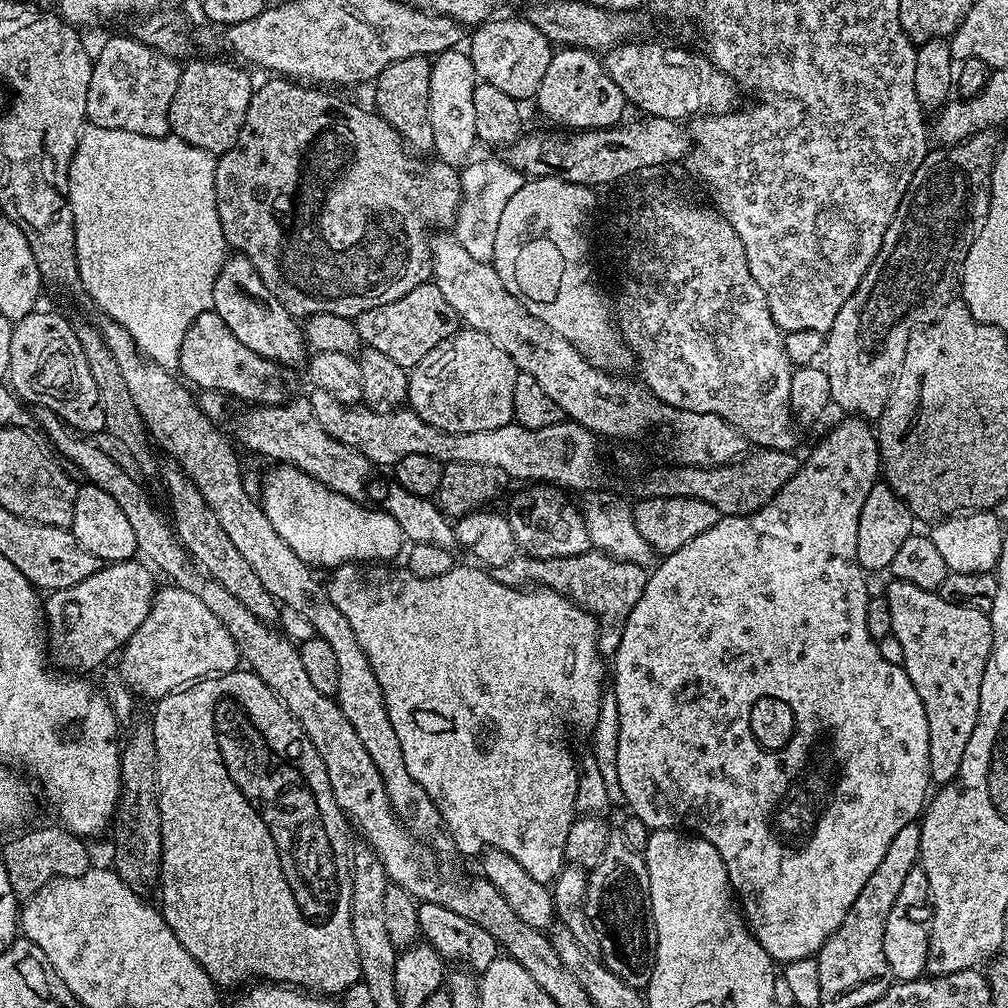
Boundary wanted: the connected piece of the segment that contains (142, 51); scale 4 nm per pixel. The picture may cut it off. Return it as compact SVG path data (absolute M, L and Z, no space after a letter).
M128 36L110 37L100 53L95 53L90 90L86 90L87 123L150 138L169 135L170 102L174 102L174 90L178 90L181 65L164 52Z

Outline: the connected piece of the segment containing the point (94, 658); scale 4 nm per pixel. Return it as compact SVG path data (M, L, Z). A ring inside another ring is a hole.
M139 559L118 560L115 562L105 563L97 572L90 574L90 578L86 578L82 582L78 582L78 586L70 586L69 588L58 588L51 593L52 596L46 600L46 636L50 641L50 652L56 655L56 660L61 664L59 667L64 670L80 670L76 668L96 668L103 660L108 660L117 655L123 649L124 643L132 637L134 630L138 630L138 626L142 626L142 622L146 622L146 618L152 609L152 600L156 597L158 591L157 577L154 575L153 569L147 563L141 562Z

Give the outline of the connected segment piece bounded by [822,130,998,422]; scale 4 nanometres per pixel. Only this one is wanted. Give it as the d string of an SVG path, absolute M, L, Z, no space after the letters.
M992 130L979 132L960 144L945 147L944 157L933 168L932 160L928 158L922 166L918 166L914 178L910 178L908 194L902 198L886 230L886 238L882 238L882 246L874 262L870 262L862 282L858 282L854 294L846 298L842 310L838 310L838 318L834 318L834 326L830 326L826 333L822 367L826 378L830 378L832 404L849 417L879 421L890 398L892 381L902 366L908 339L925 324L937 320L942 310L957 299L958 277L964 259L974 238L978 238L990 210L992 167L998 151L996 135Z

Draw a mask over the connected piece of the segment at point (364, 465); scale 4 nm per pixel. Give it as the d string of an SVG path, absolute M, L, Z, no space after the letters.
M289 399L287 404L252 406L244 416L244 429L240 436L246 447L254 452L269 456L272 462L293 464L298 470L310 474L330 490L353 498L360 498L368 484L368 475L374 471L371 460L367 460L358 450L330 438L318 418L314 418L311 399Z

